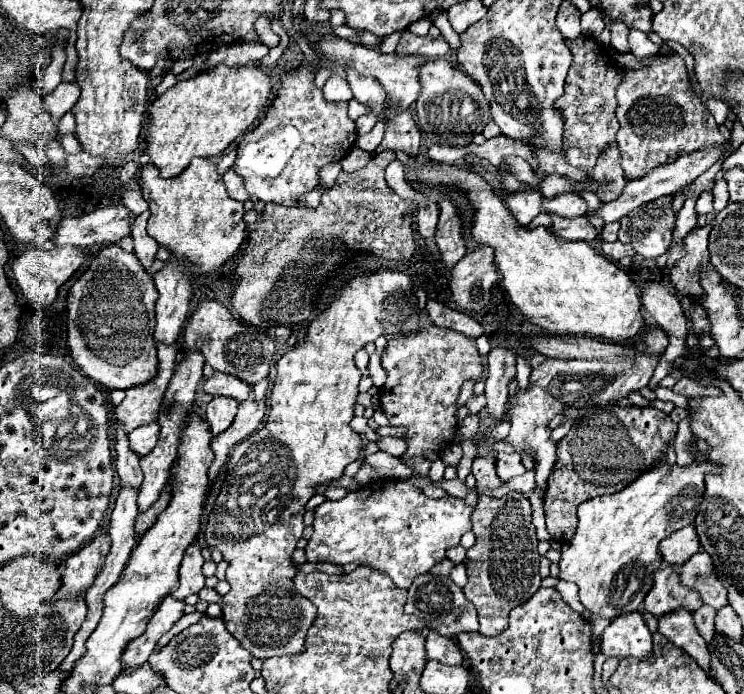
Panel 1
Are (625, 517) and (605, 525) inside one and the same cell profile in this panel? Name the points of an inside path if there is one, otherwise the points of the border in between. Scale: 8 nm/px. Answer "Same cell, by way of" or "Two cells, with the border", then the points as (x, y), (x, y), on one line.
Same cell, by way of (615, 522)

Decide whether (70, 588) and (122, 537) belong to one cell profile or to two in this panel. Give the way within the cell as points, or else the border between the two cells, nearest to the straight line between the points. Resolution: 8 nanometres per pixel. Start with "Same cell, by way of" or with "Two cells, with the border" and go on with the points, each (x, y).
Two cells, with the border (84, 595), (93, 585), (97, 574), (102, 570), (105, 558), (110, 554), (111, 541), (107, 532)

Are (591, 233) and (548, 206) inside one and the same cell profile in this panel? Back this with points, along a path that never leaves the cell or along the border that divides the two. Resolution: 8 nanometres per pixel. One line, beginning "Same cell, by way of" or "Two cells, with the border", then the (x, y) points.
Two cells, with the border (550, 215), (554, 214), (557, 216), (561, 216), (561, 218), (568, 219), (578, 218), (579, 216), (585, 215)

